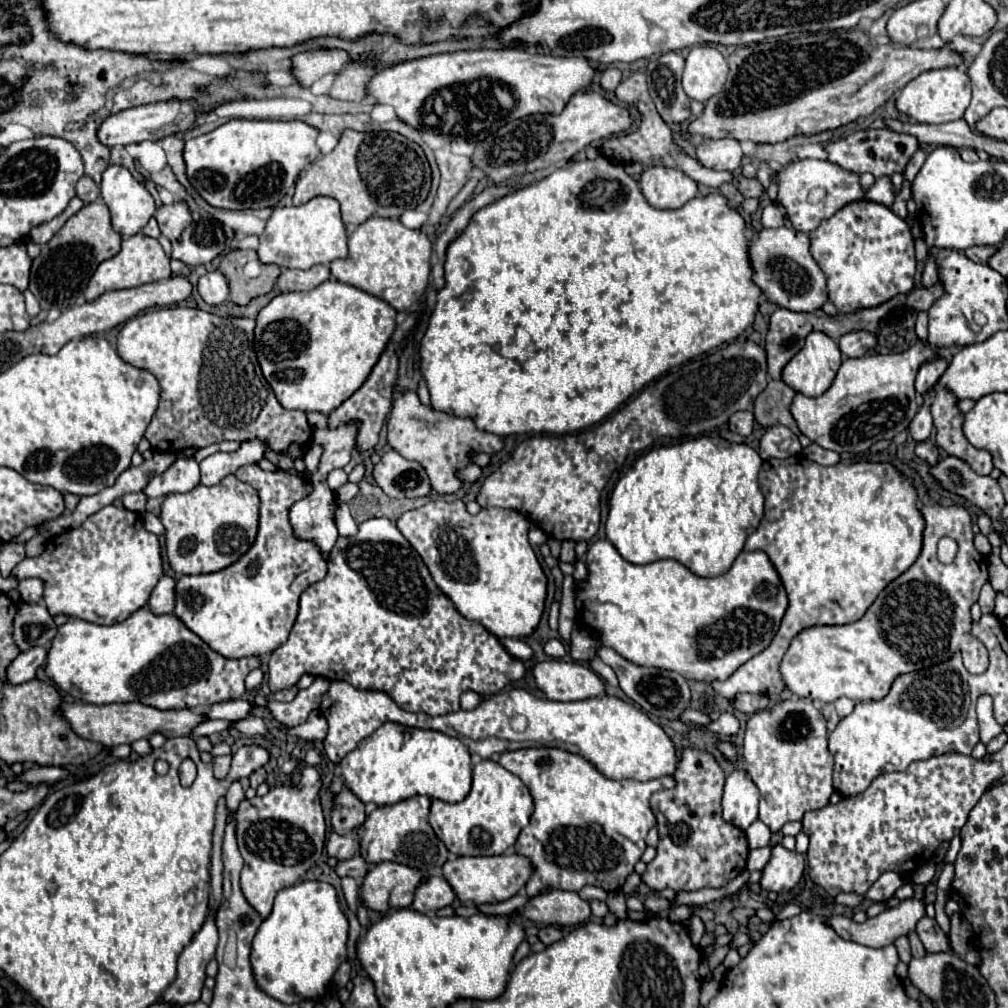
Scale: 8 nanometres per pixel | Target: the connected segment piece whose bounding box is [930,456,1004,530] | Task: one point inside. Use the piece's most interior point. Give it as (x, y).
(953, 474)

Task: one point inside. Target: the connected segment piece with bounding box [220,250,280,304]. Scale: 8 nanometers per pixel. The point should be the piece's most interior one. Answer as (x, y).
(244, 286)

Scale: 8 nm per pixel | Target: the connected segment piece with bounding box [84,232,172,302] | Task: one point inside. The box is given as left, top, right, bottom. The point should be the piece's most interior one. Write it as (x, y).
(141, 260)

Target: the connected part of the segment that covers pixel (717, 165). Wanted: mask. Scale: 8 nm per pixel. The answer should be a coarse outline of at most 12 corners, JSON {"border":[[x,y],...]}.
{"border":[[734,138],[704,140],[696,160],[710,170],[736,170],[742,148]]}

